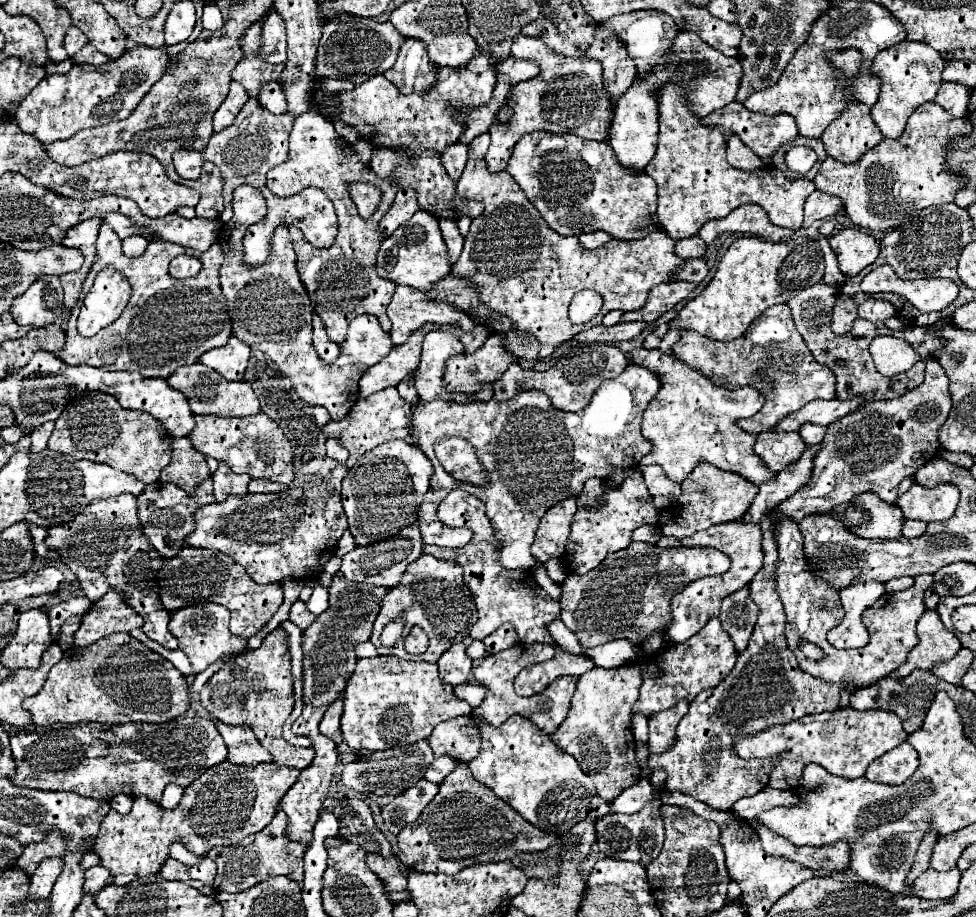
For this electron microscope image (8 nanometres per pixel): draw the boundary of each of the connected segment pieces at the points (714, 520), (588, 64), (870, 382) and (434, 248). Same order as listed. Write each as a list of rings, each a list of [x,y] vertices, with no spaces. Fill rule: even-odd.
[[[698,464],[694,468],[692,476],[688,476],[688,480],[682,482],[680,500],[676,500],[672,506],[668,506],[660,512],[658,528],[664,536],[688,538],[694,532],[706,530],[714,524],[740,520],[748,512],[756,494],[758,494],[758,486],[754,486],[740,474],[724,472],[712,464]]]
[[[516,34],[512,44],[512,56],[522,60],[536,60],[542,68],[536,80],[528,80],[524,84],[516,84],[508,96],[508,106],[512,108],[512,118],[504,130],[496,128],[496,120],[492,122],[490,136],[492,144],[486,154],[486,164],[492,174],[502,172],[512,156],[516,142],[528,132],[550,132],[550,134],[574,134],[584,140],[608,142],[610,122],[612,122],[612,102],[610,94],[604,90],[602,64],[598,60],[580,56],[566,58],[552,52],[542,40],[530,38],[524,34]]]
[[[820,282],[816,286],[806,288],[804,292],[792,296],[792,300],[788,300],[796,330],[802,334],[808,350],[812,352],[816,362],[828,366],[836,376],[836,394],[838,394],[836,398],[852,400],[856,396],[864,396],[868,400],[892,400],[892,398],[898,398],[914,388],[918,388],[924,382],[924,360],[928,356],[936,356],[936,352],[940,352],[940,346],[944,346],[944,342],[940,338],[932,338],[930,334],[926,334],[932,326],[918,326],[918,328],[906,328],[906,330],[894,332],[894,330],[888,330],[884,326],[884,322],[868,322],[868,320],[857,318],[852,332],[846,332],[844,336],[838,336],[836,340],[830,342],[832,308],[838,295],[838,288]],[[876,336],[896,336],[896,338],[906,340],[914,348],[914,352],[920,356],[920,360],[904,374],[898,374],[892,378],[880,374],[868,352],[868,346]]]
[[[424,210],[416,212],[408,220],[408,224],[400,226],[388,240],[384,240],[376,260],[376,272],[380,278],[392,280],[396,284],[412,286],[420,292],[434,290],[436,282],[450,274],[450,268],[452,268],[452,262],[448,260],[448,248],[442,240],[438,220]]]

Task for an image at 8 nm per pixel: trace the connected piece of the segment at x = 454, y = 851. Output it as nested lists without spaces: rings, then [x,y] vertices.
[[[458,764],[450,776],[446,776],[448,782],[440,784],[438,794],[434,800],[424,808],[420,818],[412,824],[406,824],[398,834],[398,848],[402,852],[402,862],[410,870],[418,872],[434,872],[434,874],[448,874],[454,876],[462,868],[482,864],[482,862],[504,862],[512,860],[520,852],[544,852],[556,842],[556,834],[548,834],[530,822],[526,822],[514,808],[508,804],[502,804],[500,798],[494,796],[490,788],[480,784],[470,772],[466,764]]]

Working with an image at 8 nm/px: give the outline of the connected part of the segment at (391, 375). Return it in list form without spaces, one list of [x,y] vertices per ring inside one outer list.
[[[424,324],[418,330],[410,334],[410,340],[406,340],[402,346],[394,346],[392,352],[382,360],[382,364],[374,364],[368,368],[360,380],[360,398],[368,398],[370,394],[384,390],[388,386],[398,386],[398,382],[414,372],[420,364],[420,348],[424,336],[434,330],[444,328],[436,324]]]

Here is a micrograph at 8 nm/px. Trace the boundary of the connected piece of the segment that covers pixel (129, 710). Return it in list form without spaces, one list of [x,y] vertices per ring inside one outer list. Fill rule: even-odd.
[[[112,634],[104,640],[90,644],[88,648],[68,648],[64,658],[50,670],[44,688],[22,702],[24,710],[30,712],[36,726],[48,726],[56,722],[80,724],[80,722],[100,722],[108,726],[118,726],[126,722],[170,722],[190,708],[190,694],[186,678],[160,654],[148,650],[142,642],[134,640],[130,634]]]

